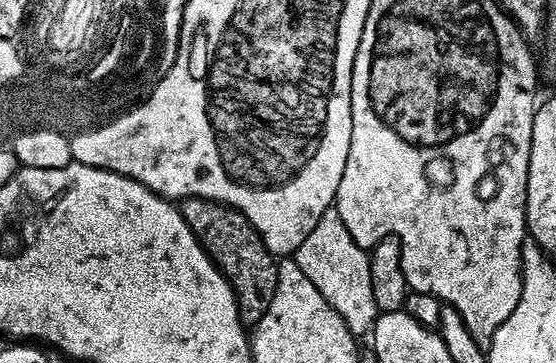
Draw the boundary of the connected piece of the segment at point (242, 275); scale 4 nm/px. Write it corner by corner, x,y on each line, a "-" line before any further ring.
184,197
179,205
179,213
198,235
204,249
211,254
230,283
239,304
239,318
243,320
244,326
258,325
265,311
269,311
269,303
273,303
273,291
277,291
279,261
276,254
265,247
253,223
249,223
249,219
245,219
245,215
231,205
223,205
205,197

